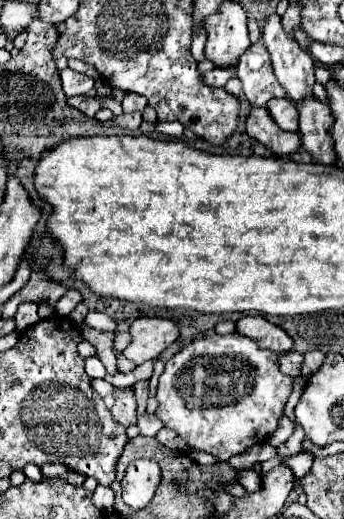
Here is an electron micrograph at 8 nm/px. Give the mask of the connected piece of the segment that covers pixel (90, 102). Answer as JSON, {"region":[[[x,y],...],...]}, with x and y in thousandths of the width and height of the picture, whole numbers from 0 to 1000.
{"region":[[[201,185],[195,189],[195,200],[235,212],[241,220],[253,224],[276,224],[294,208],[323,208],[323,216],[334,224],[346,224],[358,212],[352,212],[352,197],[340,193],[323,193],[323,189],[288,189],[288,185]]]}

